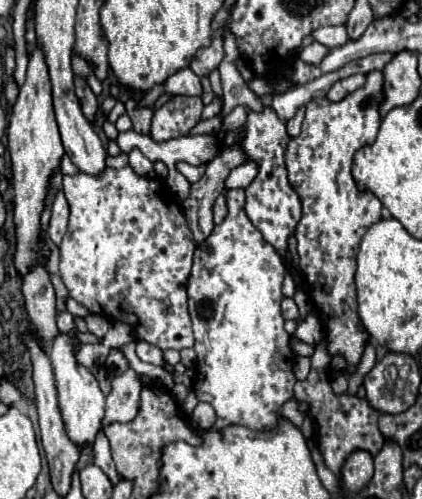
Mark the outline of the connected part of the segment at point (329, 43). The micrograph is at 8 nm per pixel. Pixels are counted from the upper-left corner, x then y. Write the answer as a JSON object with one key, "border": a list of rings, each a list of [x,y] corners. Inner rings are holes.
{"border":[[[339,25],[339,27],[321,27],[317,31],[311,33],[315,41],[323,43],[325,47],[333,49],[333,47],[341,47],[347,43],[347,29],[345,25]]]}

